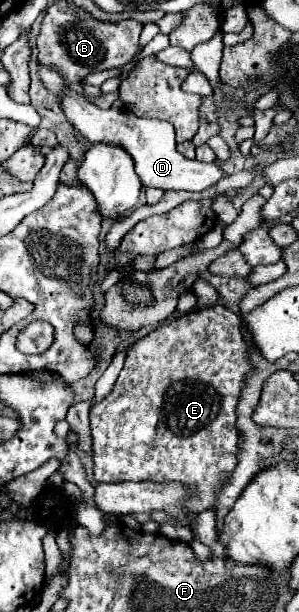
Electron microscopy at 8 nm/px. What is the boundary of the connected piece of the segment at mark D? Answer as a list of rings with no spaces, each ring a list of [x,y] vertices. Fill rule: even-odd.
[[[39,66],[39,76],[45,82],[45,86],[59,96],[63,112],[67,120],[93,144],[109,142],[109,144],[119,144],[127,154],[135,160],[135,172],[143,180],[145,186],[151,188],[161,188],[161,190],[175,190],[175,192],[203,192],[217,184],[221,178],[225,178],[225,172],[217,164],[205,164],[199,160],[189,160],[185,158],[175,144],[175,130],[169,122],[165,120],[155,120],[155,118],[139,118],[125,108],[109,108],[101,110],[89,98],[79,96],[67,88],[63,78],[47,68]]]

